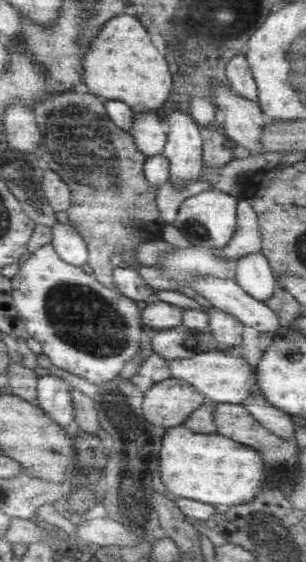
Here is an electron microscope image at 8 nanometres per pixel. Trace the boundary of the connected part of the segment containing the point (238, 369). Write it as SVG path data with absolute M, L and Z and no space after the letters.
M217 349L197 353L195 357L189 357L189 359L169 361L171 377L193 385L195 391L201 393L209 405L243 405L245 407L247 399L255 399L255 395L251 393L251 373L253 371L255 369L245 359L233 357L231 353L223 353Z

